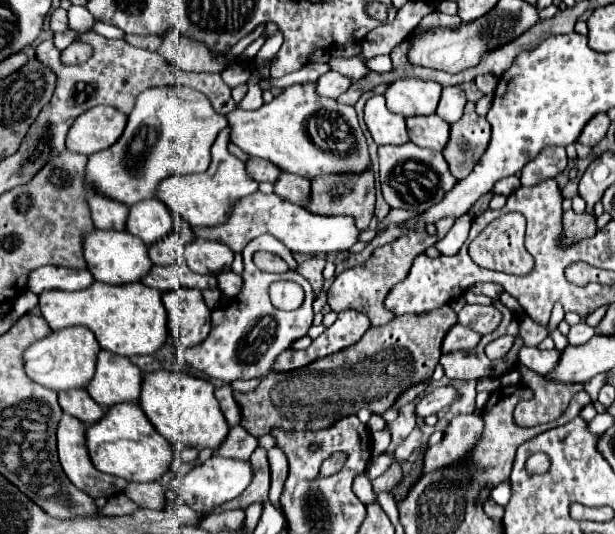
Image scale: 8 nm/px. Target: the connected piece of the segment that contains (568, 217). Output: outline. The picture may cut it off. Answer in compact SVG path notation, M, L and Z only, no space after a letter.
M574 210L564 212L562 216L562 246L572 246L584 238L592 238L596 234L596 224L594 224L592 214L576 214Z

